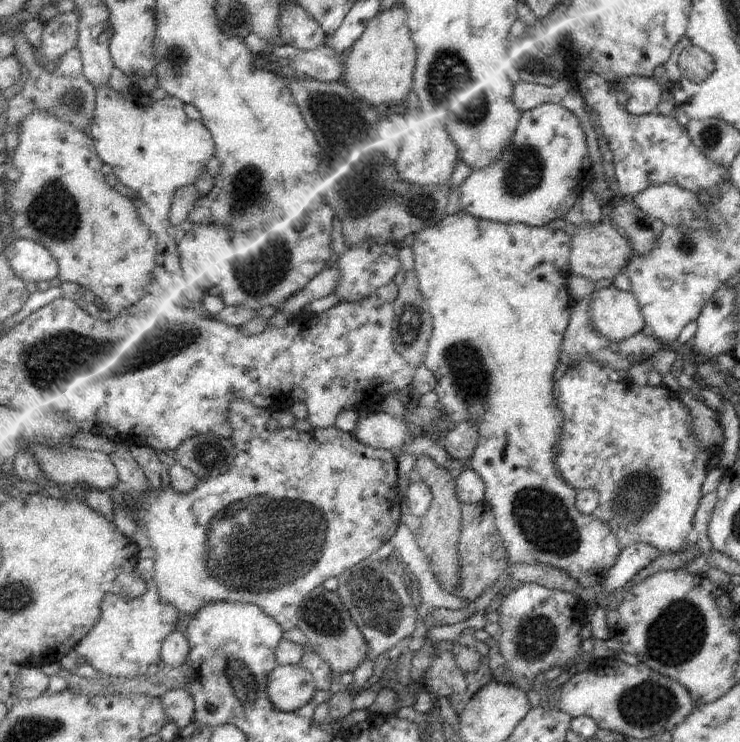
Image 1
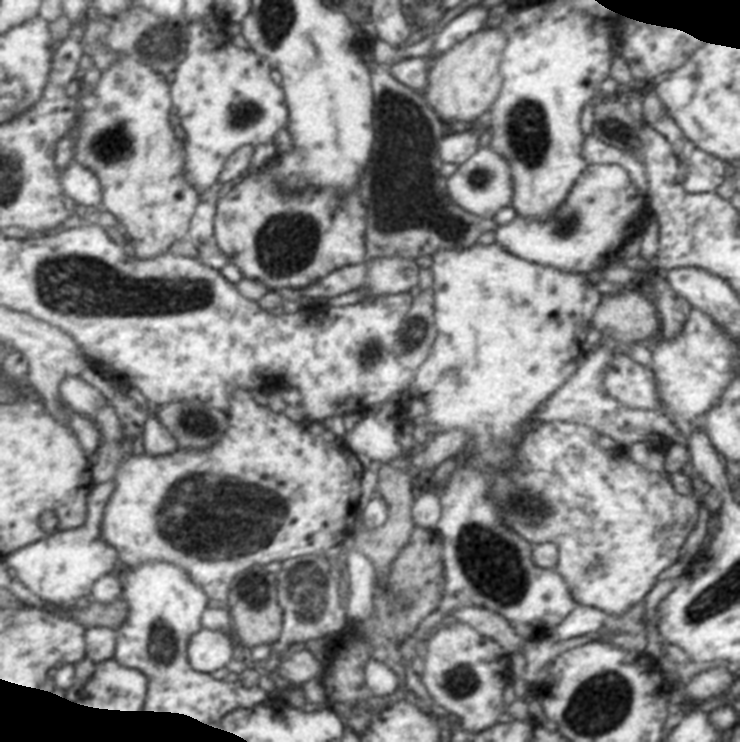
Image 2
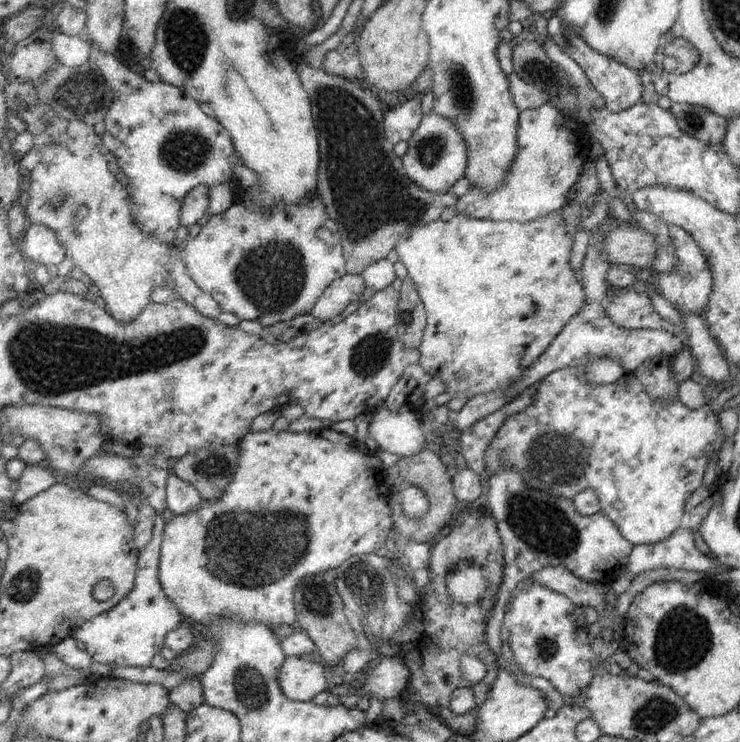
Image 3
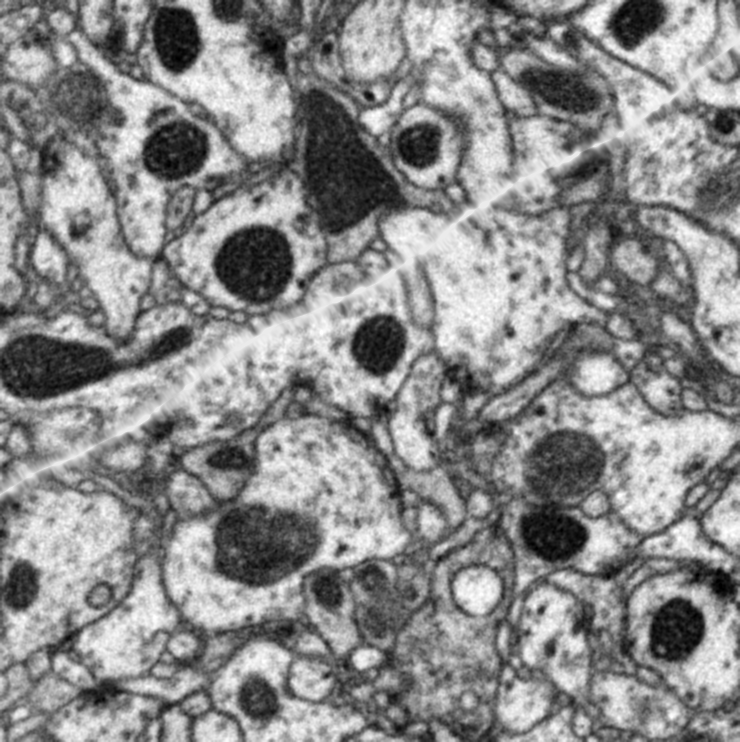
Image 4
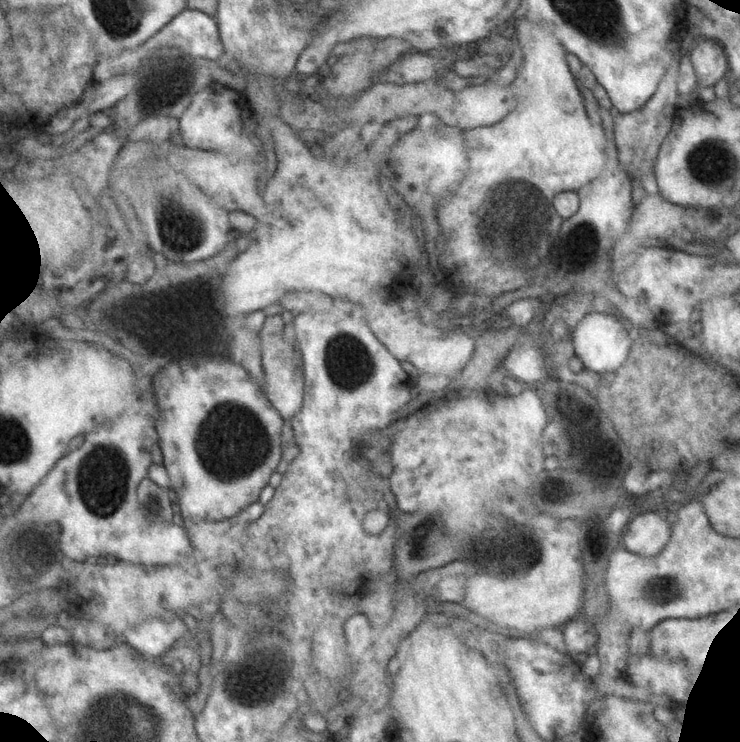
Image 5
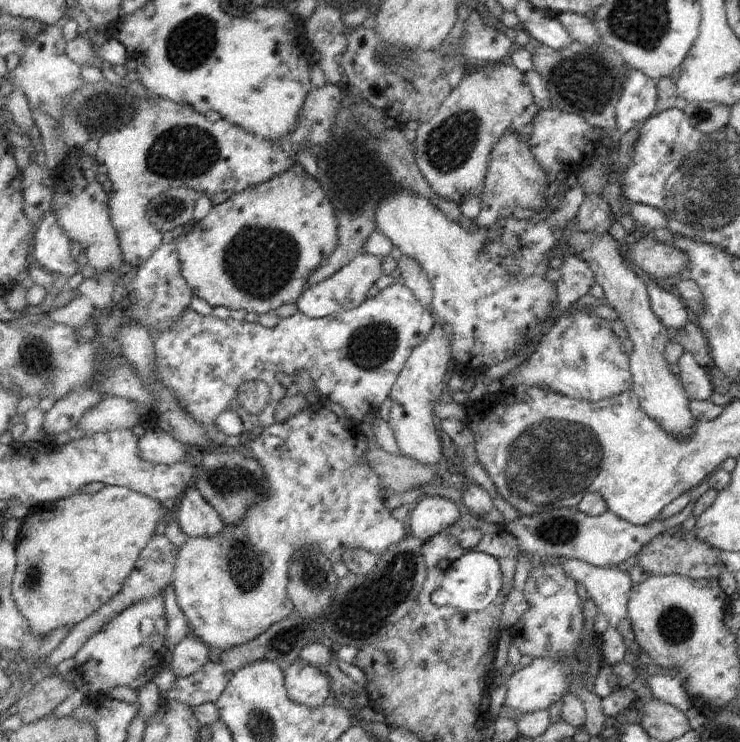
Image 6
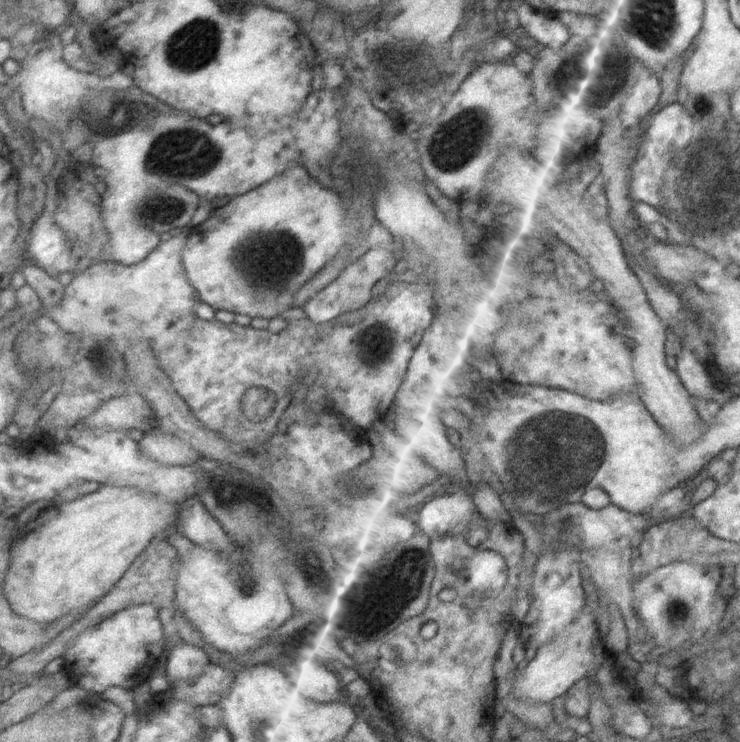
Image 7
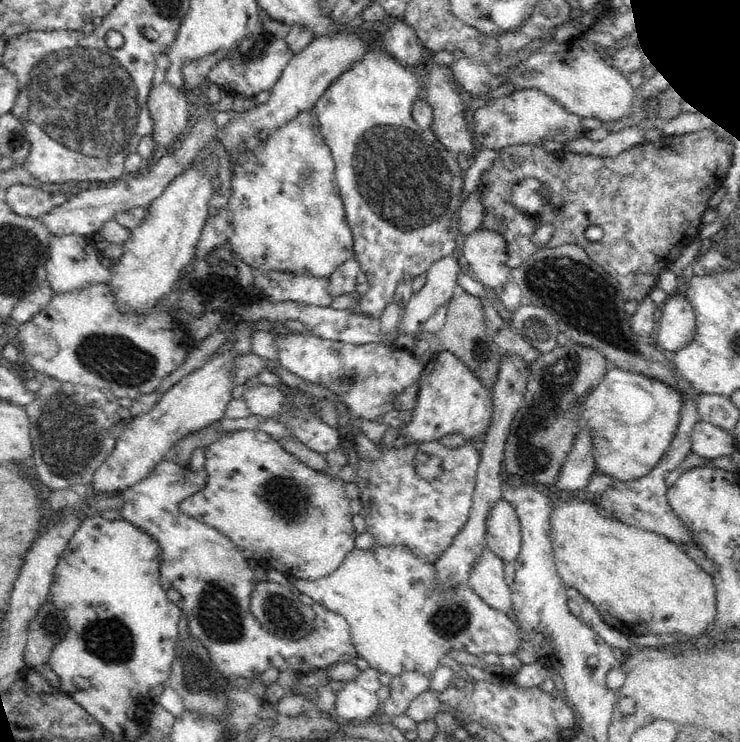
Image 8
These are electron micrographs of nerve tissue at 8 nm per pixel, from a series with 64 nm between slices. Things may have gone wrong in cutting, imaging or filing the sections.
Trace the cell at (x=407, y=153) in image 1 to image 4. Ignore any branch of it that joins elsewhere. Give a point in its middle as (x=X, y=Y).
(x=425, y=148)

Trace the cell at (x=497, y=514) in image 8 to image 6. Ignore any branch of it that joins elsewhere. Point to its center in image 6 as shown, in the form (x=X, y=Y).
(x=158, y=447)

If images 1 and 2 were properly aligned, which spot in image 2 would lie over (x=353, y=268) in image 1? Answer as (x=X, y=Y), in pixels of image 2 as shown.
(x=373, y=272)

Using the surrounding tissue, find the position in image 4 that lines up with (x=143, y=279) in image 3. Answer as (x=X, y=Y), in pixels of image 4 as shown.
(x=138, y=286)

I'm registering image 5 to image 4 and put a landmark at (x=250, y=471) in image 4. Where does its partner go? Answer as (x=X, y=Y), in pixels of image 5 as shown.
(x=432, y=525)

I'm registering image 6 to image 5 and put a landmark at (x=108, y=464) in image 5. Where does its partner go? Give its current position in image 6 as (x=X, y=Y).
(x=198, y=152)

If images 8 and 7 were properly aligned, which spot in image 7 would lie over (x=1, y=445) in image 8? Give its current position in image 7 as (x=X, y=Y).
(x=419, y=3)

